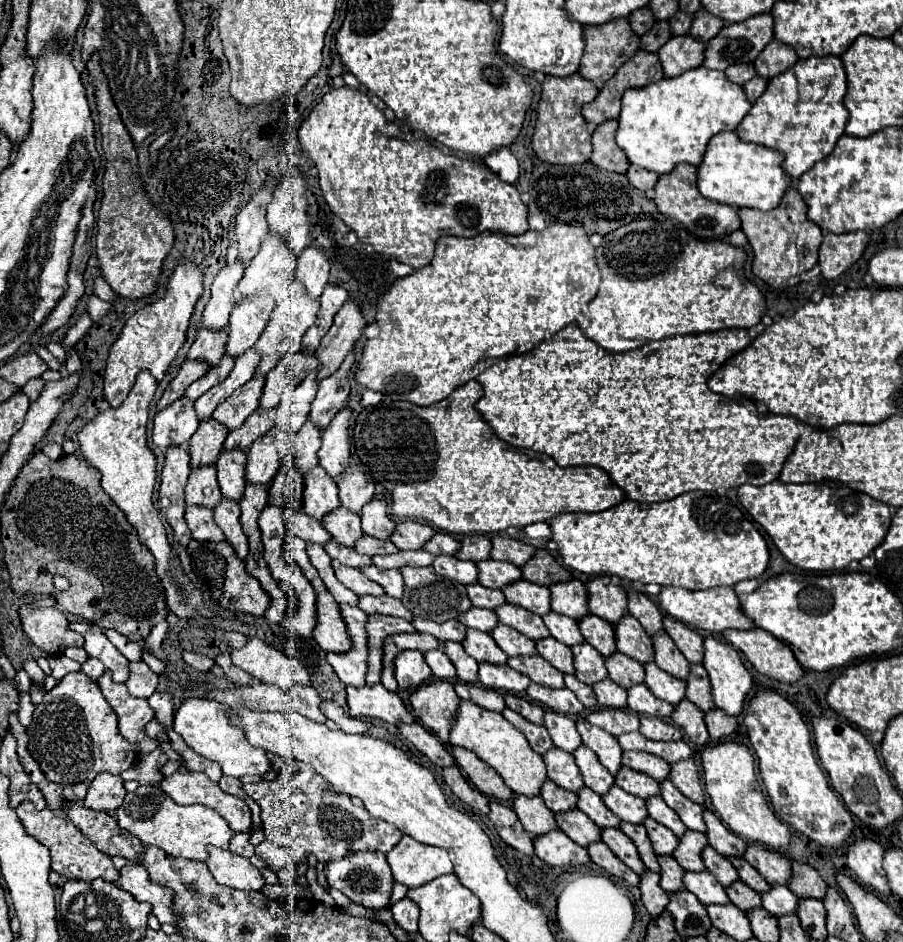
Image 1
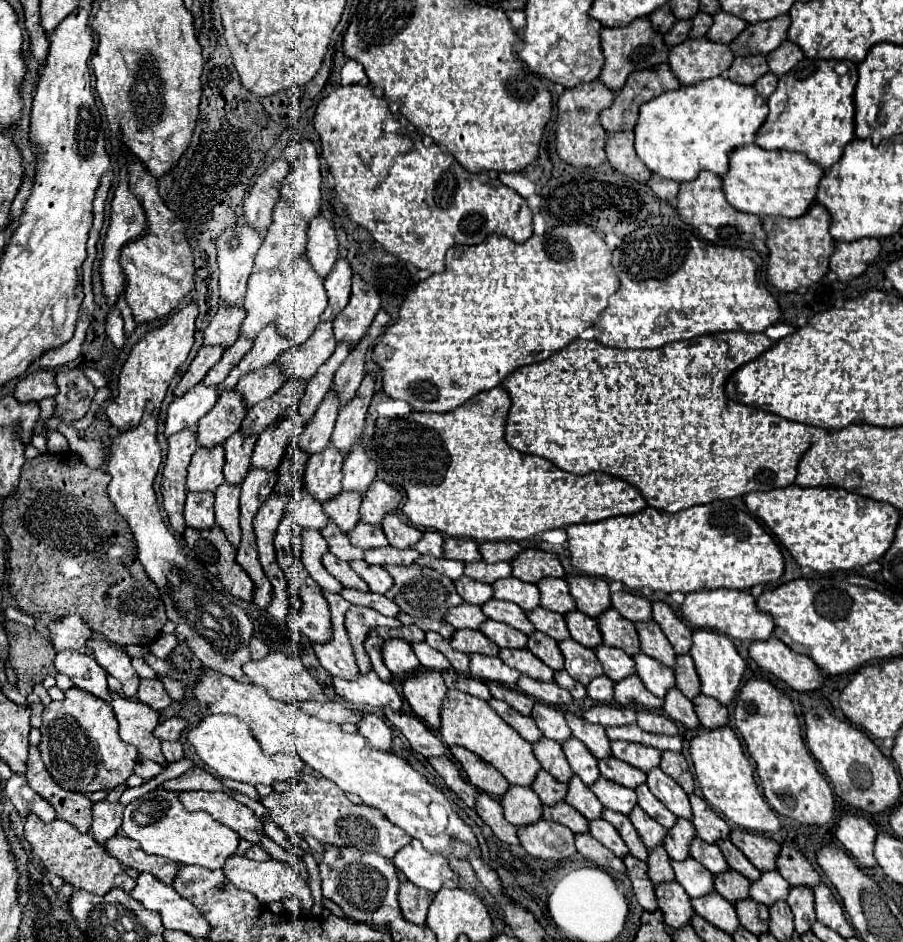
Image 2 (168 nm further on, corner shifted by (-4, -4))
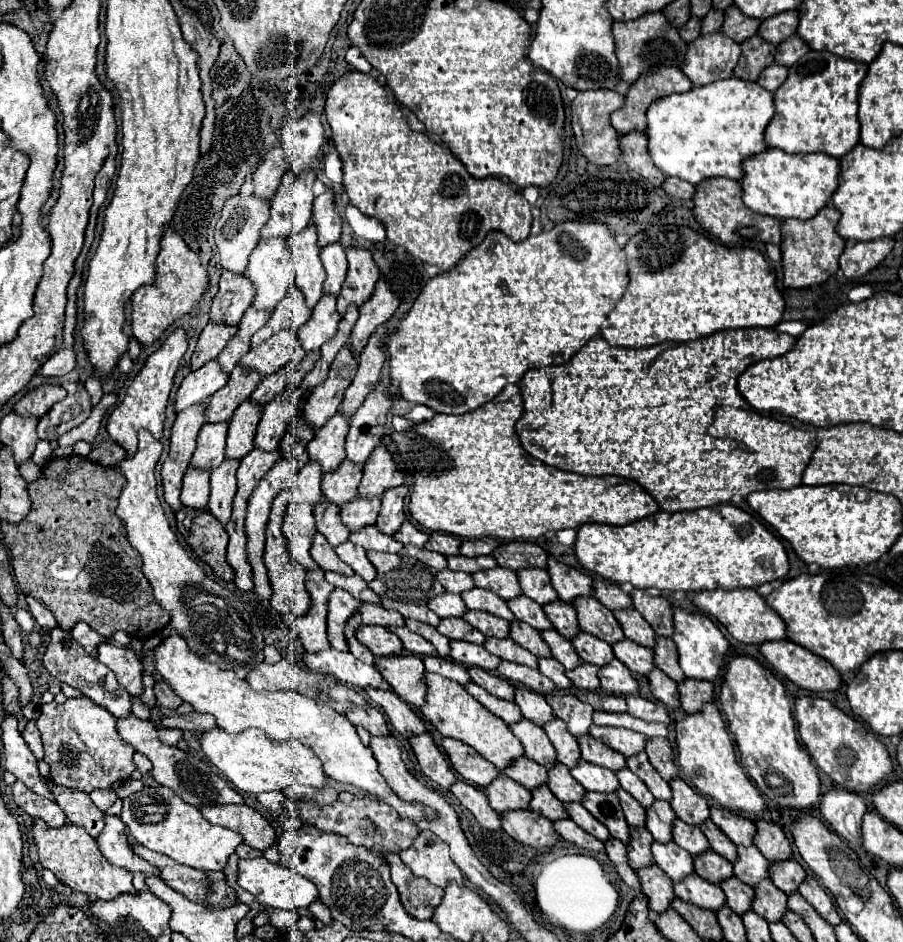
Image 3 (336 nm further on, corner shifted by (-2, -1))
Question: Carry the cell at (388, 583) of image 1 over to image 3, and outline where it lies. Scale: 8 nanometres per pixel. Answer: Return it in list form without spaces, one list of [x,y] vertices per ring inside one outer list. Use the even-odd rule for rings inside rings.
[[[343,542],[341,546],[335,548],[335,552],[337,552],[337,556],[339,556],[345,564],[349,564],[349,566],[355,570],[355,574],[359,574],[365,582],[371,582],[371,580],[375,578],[373,564],[367,560],[365,550],[363,550],[361,546],[353,546],[351,542]]]

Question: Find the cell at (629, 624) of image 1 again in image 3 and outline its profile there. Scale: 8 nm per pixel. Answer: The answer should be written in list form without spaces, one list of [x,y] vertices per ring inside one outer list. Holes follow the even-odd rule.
[[[579,596],[571,604],[577,610],[577,622],[579,622],[581,632],[589,632],[609,644],[615,644],[625,638],[613,612],[605,608],[597,598]]]

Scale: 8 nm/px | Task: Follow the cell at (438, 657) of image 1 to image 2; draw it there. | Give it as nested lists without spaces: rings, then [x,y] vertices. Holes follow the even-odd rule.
[[[411,643],[411,647],[427,671],[439,671],[439,673],[451,671],[451,663],[447,661],[447,657],[439,651],[431,649],[427,643]]]

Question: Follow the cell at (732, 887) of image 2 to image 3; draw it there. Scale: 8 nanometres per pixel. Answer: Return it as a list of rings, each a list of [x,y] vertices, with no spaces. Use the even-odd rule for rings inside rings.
[[[711,848],[695,856],[693,864],[695,864],[695,872],[713,884],[721,884],[725,878],[733,876],[733,864],[723,856],[719,856],[717,852],[713,852]]]

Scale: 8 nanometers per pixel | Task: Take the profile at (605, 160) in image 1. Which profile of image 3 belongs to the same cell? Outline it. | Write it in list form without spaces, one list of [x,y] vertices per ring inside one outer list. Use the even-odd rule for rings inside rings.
[[[629,132],[621,136],[621,158],[627,162],[627,166],[653,182],[655,186],[661,186],[665,182],[665,174],[653,166],[647,150],[647,136],[643,132]]]

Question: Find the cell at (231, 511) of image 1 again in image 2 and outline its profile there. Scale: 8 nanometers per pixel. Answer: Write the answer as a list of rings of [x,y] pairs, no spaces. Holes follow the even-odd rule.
[[[225,483],[215,491],[215,521],[223,529],[231,545],[239,547],[241,527],[239,527],[239,487],[237,485]]]

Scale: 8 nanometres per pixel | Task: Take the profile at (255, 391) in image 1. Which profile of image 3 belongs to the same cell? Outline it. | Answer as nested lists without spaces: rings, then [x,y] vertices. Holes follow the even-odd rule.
[[[281,330],[273,336],[269,336],[259,346],[251,348],[243,358],[241,364],[249,366],[253,370],[259,370],[261,376],[267,376],[271,372],[277,372],[281,366],[285,366],[291,360],[299,360],[305,356],[305,350],[301,346],[301,340],[297,338],[295,330]]]

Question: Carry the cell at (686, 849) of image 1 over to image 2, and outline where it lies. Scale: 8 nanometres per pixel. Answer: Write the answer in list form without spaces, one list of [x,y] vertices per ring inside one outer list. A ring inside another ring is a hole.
[[[677,819],[675,823],[675,829],[669,829],[667,831],[667,837],[663,841],[663,847],[665,851],[669,853],[669,857],[673,861],[685,861],[689,859],[689,845],[691,841],[695,839],[695,827],[691,821],[687,819]]]

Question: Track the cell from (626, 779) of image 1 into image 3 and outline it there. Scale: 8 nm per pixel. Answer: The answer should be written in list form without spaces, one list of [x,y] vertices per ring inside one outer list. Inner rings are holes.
[[[579,736],[577,742],[579,742],[581,758],[591,762],[591,764],[597,764],[597,766],[603,766],[603,768],[609,768],[609,770],[621,770],[621,768],[627,766],[623,754],[615,752],[613,748],[605,746],[599,740],[593,740],[591,736]]]

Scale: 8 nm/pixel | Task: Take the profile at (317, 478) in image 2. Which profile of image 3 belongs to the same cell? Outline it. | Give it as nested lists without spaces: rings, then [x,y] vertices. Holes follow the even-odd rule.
[[[341,410],[331,416],[325,426],[315,430],[313,440],[307,444],[309,458],[321,462],[323,470],[333,470],[345,458],[345,436],[349,430],[349,418]]]

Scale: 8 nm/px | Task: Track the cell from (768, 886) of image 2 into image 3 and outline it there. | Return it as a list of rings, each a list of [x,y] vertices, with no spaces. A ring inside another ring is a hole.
[[[737,846],[737,860],[733,862],[733,874],[749,884],[755,886],[763,878],[769,878],[769,860],[755,846]]]

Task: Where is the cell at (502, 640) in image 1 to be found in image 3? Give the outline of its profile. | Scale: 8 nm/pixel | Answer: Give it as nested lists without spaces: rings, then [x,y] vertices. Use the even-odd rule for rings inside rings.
[[[467,610],[463,614],[463,620],[469,622],[473,628],[477,628],[485,636],[497,636],[497,638],[509,636],[509,622],[505,622],[503,618],[497,618],[497,616],[489,614],[489,612]]]

